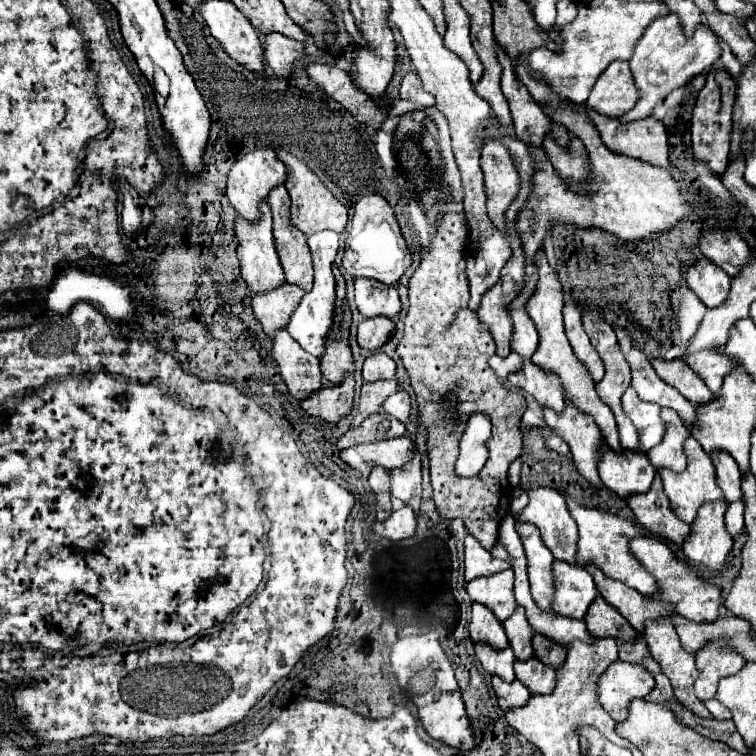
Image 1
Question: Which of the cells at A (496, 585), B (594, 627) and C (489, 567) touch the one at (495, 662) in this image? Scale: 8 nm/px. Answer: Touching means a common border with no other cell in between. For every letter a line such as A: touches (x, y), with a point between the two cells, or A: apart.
A: apart
B: apart
C: apart

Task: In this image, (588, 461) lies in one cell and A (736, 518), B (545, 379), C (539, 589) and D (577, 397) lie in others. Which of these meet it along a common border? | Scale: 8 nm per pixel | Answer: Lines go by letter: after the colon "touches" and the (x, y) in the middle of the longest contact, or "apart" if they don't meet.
A: apart
B: touches (554, 409)
C: apart
D: touches (587, 413)

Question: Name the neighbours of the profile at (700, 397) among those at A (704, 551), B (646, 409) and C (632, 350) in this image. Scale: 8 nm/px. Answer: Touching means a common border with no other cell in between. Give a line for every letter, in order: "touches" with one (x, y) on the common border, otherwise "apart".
A: apart
B: apart
C: touches (670, 384)

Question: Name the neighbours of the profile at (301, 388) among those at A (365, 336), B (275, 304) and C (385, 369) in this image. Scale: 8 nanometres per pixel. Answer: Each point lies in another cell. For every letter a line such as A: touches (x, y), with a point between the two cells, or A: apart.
A: apart
B: touches (278, 330)
C: apart

